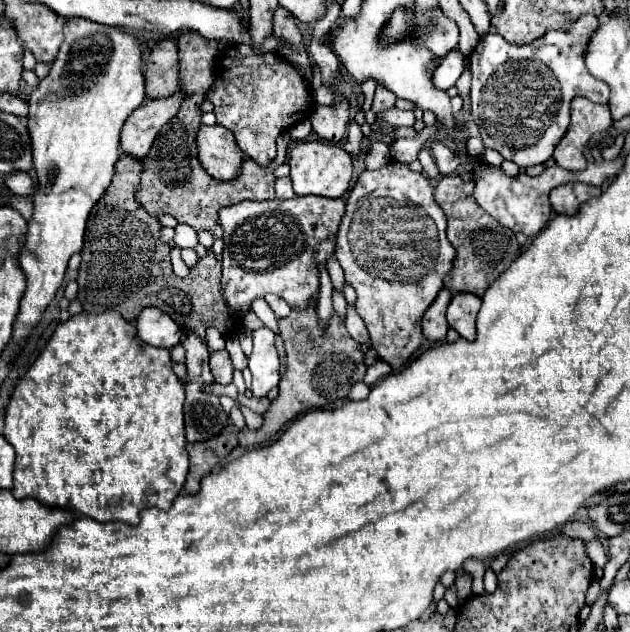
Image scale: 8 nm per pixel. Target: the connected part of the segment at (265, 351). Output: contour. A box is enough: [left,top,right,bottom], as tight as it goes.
[249,327,279,397]

